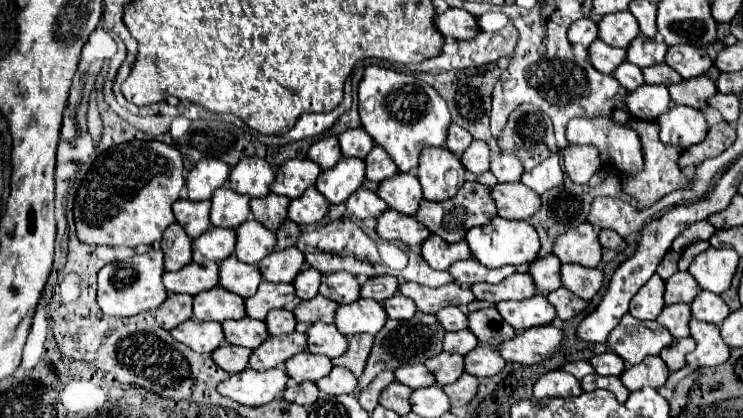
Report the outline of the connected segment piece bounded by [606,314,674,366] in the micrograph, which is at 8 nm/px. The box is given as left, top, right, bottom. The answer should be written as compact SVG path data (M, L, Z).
M626 314L608 338L608 348L616 352L628 366L640 364L646 356L660 354L662 348L670 346L674 336L658 322L640 322Z

